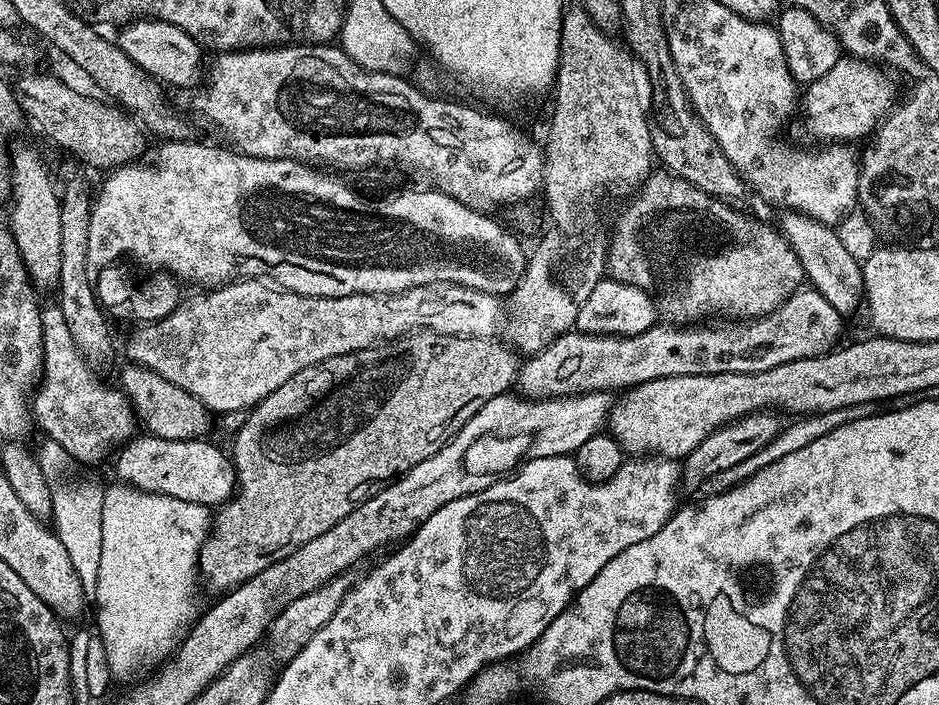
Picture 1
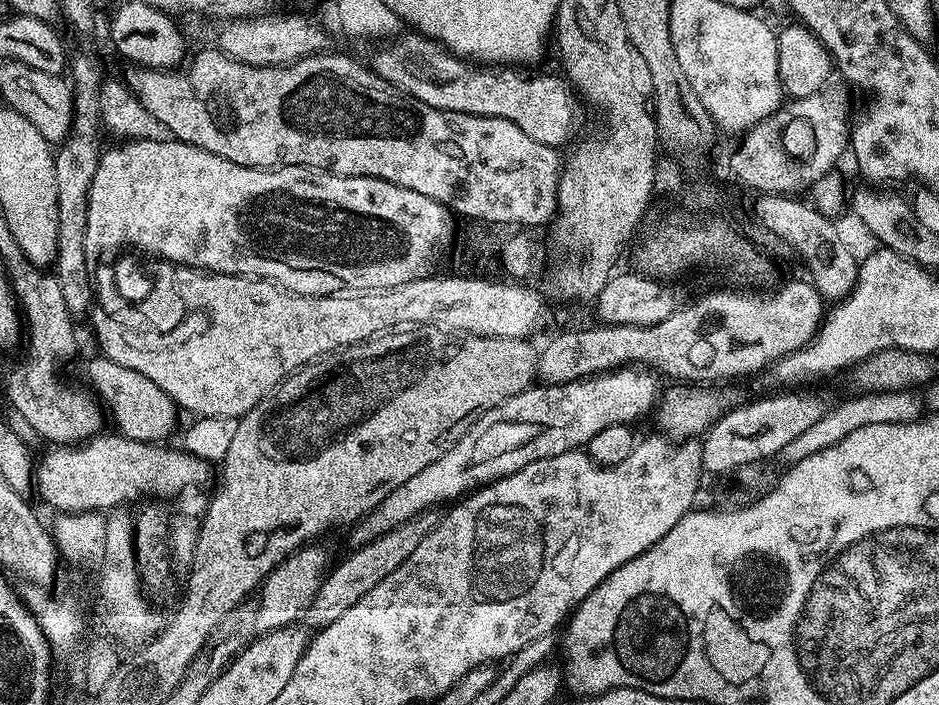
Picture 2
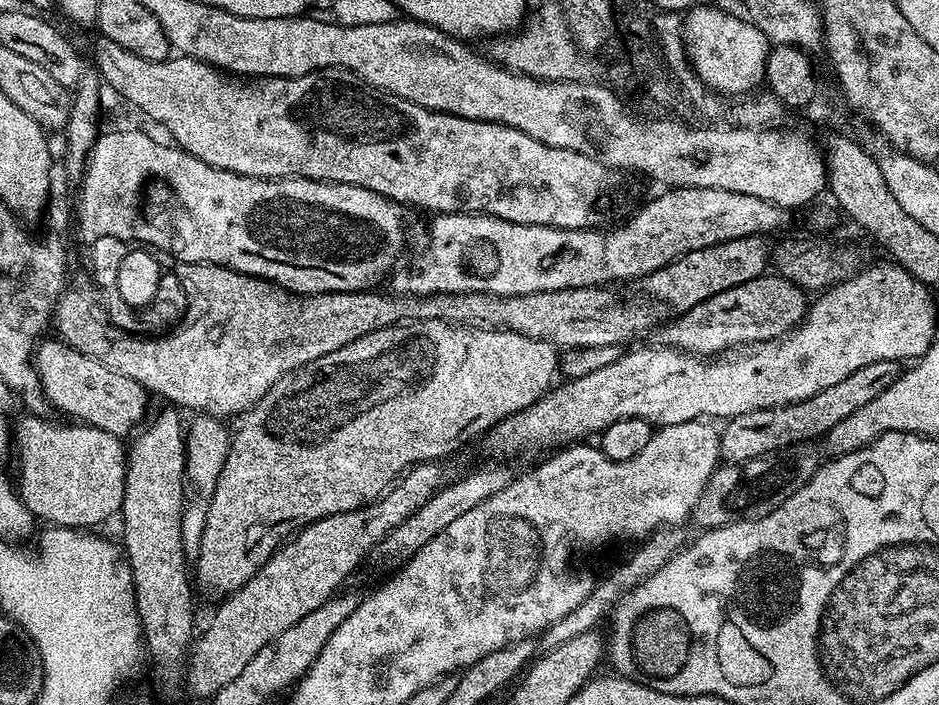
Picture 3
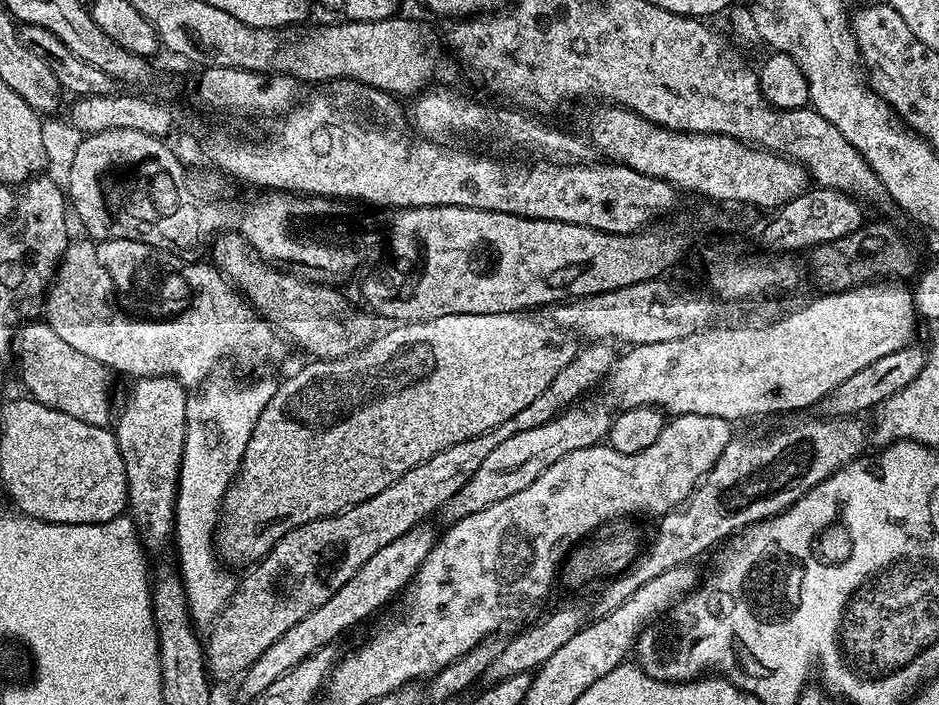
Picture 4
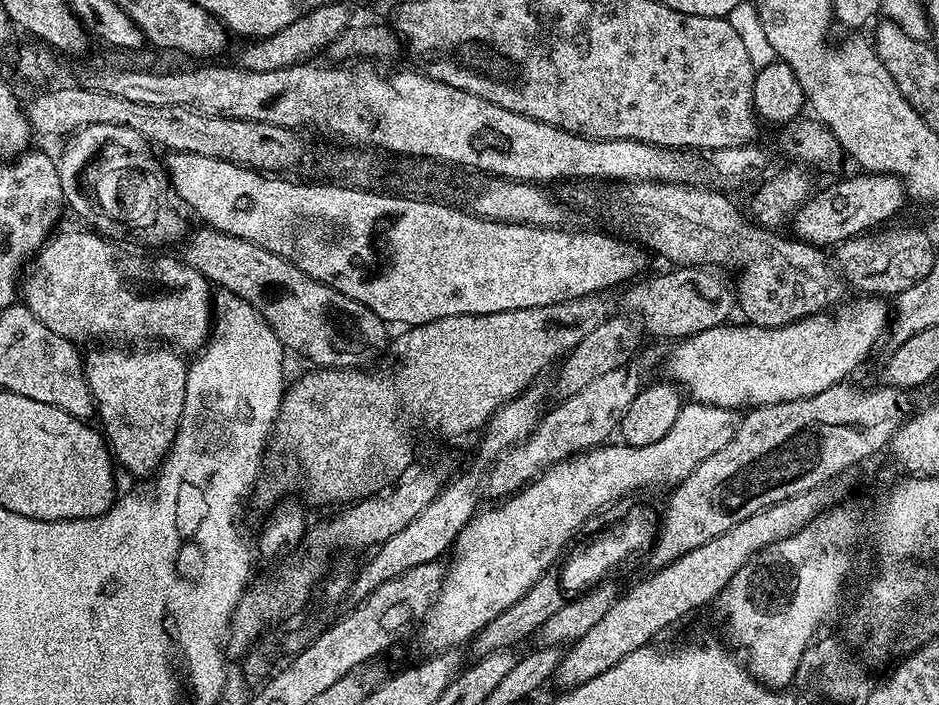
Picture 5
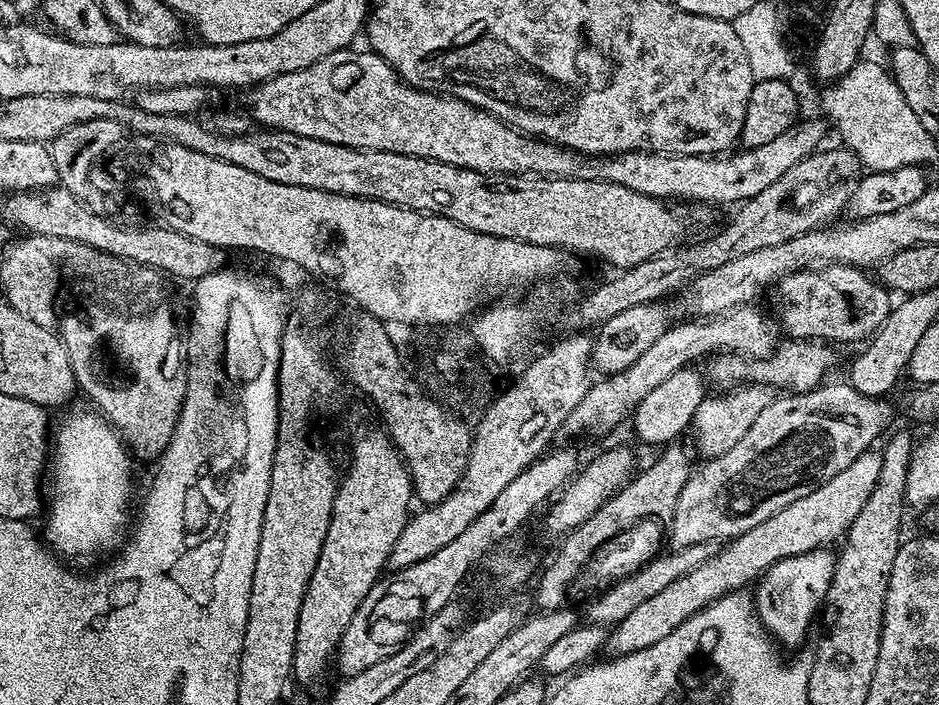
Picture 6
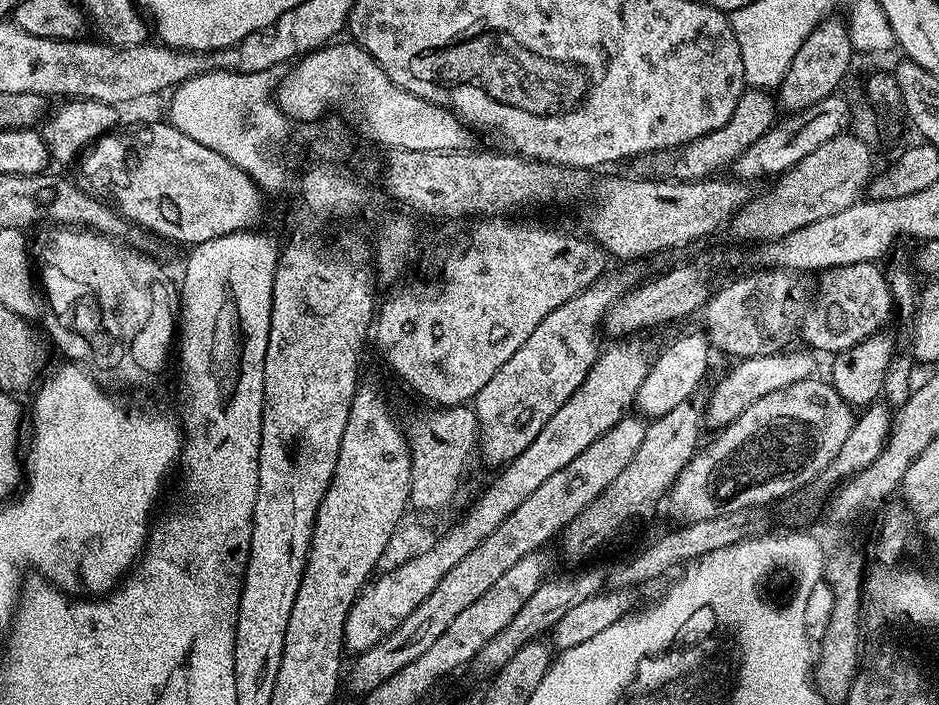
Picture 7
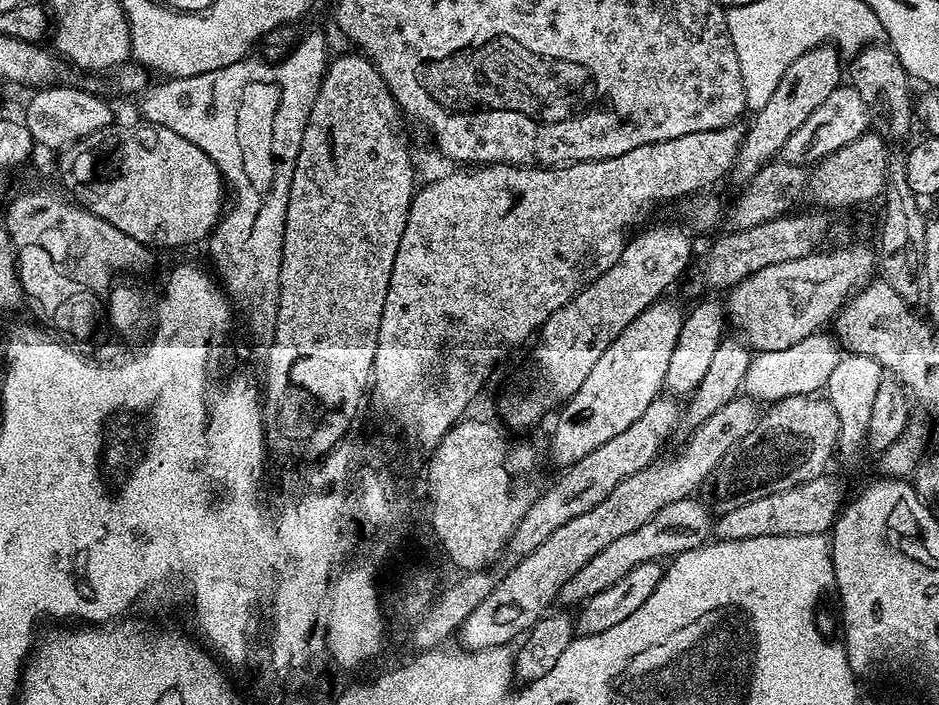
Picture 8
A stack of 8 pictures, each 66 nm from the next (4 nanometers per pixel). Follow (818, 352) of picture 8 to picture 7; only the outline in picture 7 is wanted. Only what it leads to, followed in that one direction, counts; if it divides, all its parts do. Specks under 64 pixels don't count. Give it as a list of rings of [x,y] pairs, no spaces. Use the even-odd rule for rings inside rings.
[[[785,350],[783,352],[776,353],[774,355],[760,355],[760,356],[749,356],[741,359],[737,364],[739,364],[736,368],[732,369],[716,386],[713,390],[711,389],[708,401],[708,410],[706,413],[706,420],[707,423],[711,426],[714,425],[714,428],[721,428],[721,427],[728,427],[733,421],[738,419],[746,409],[746,407],[752,405],[760,398],[766,397],[767,394],[773,393],[774,390],[784,389],[788,385],[792,385],[794,382],[802,381],[809,379],[813,375],[813,368],[814,368],[814,358],[815,355],[810,353],[809,351],[803,350],[804,352],[792,352],[793,350]]]

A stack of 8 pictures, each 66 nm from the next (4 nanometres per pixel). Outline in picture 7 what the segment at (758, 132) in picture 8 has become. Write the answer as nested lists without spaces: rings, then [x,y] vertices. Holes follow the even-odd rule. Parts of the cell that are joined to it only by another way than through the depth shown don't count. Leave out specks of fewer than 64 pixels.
[[[836,18],[825,20],[807,36],[806,42],[799,47],[787,68],[787,74],[778,89],[781,109],[785,109],[788,114],[801,113],[833,95],[850,68],[852,56],[854,57],[854,49],[847,25],[843,21],[836,21]]]

